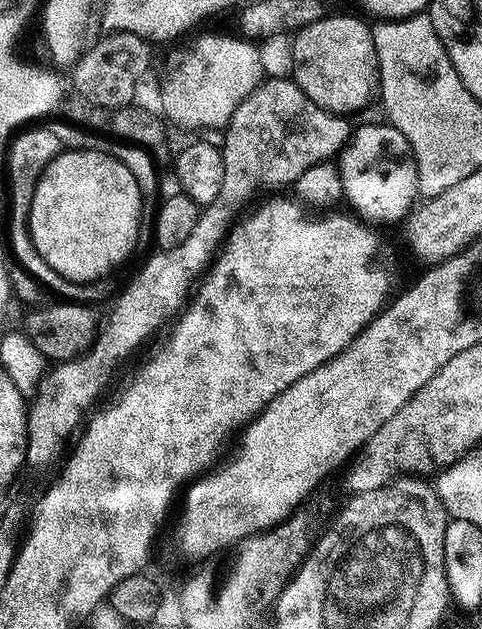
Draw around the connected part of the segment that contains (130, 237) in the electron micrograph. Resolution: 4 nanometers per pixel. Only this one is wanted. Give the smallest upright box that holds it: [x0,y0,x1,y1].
[28,149,142,284]

